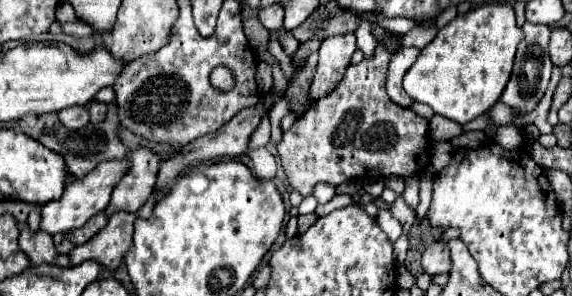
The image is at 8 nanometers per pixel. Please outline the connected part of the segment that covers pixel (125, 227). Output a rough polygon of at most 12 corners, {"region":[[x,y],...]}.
{"region":[[157,198],[139,212],[115,212],[93,240],[69,252],[71,266],[95,260],[119,268],[133,244],[135,218],[147,218]]}

